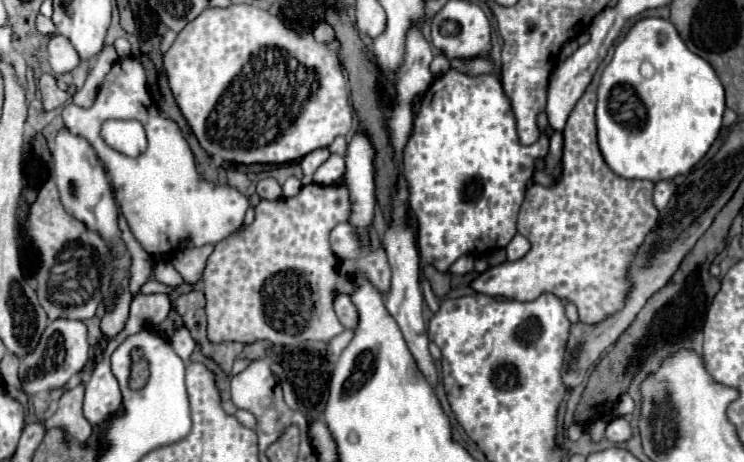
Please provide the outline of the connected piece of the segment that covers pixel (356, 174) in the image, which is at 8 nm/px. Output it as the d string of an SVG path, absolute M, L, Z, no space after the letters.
M359 132L349 148L347 148L347 170L345 184L349 186L353 212L349 222L357 226L361 238L365 240L365 230L373 222L373 206L375 206L375 186L373 186L373 146L369 138Z

